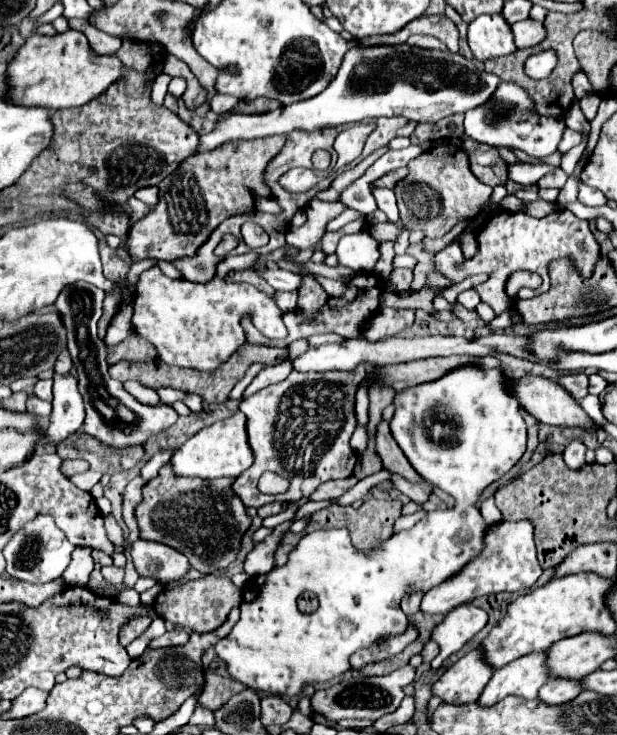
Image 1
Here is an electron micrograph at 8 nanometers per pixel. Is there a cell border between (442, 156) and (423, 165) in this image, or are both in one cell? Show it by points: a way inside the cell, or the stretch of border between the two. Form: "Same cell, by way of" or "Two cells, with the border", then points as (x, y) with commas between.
Same cell, by way of (432, 163)

